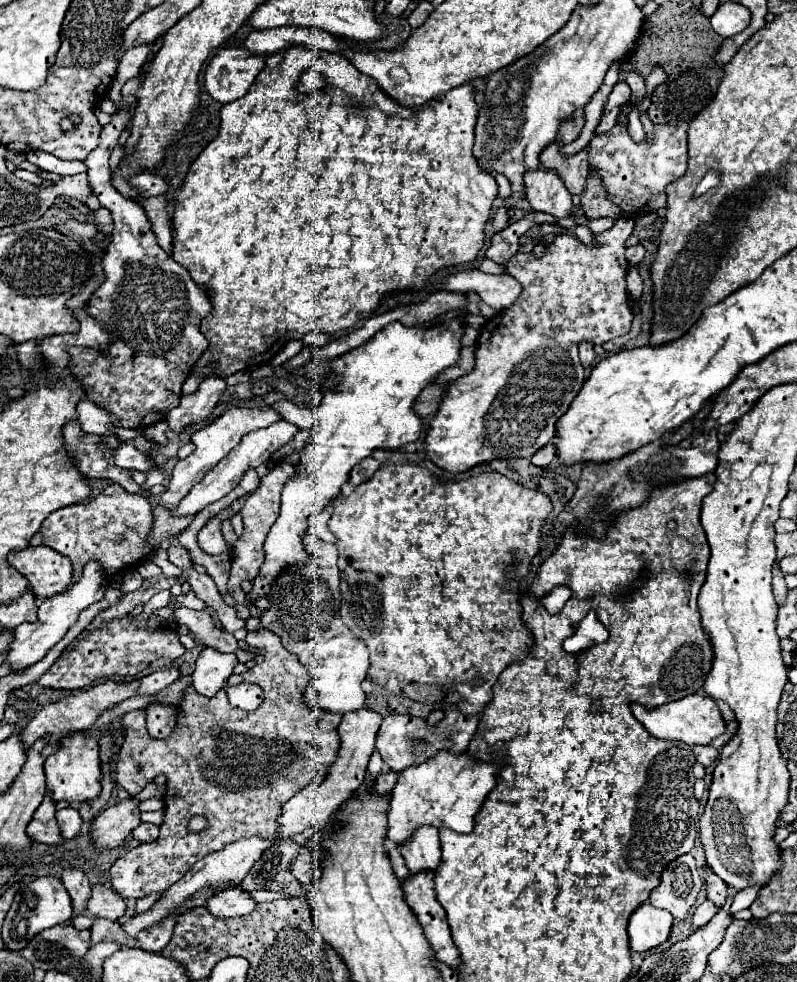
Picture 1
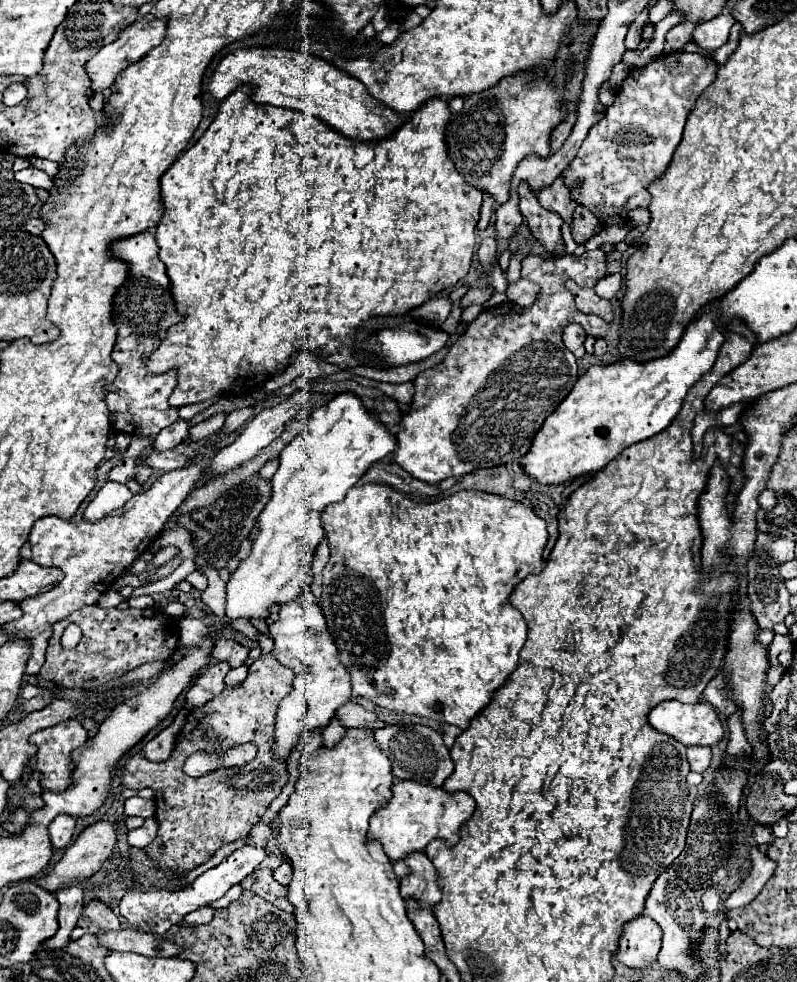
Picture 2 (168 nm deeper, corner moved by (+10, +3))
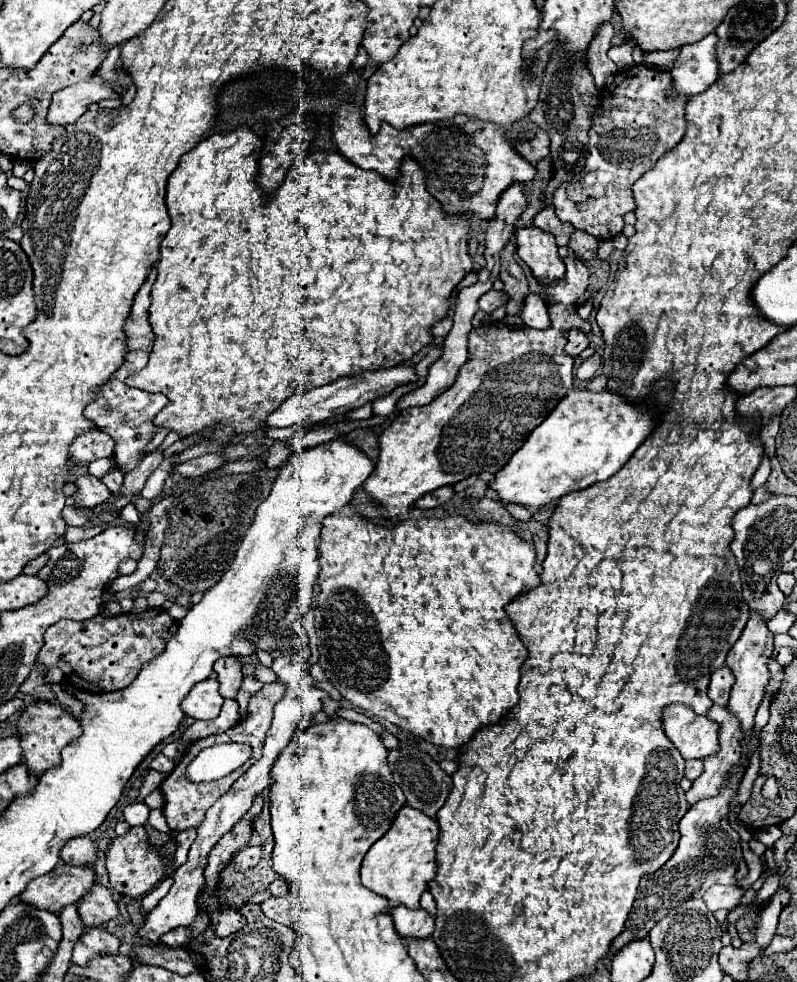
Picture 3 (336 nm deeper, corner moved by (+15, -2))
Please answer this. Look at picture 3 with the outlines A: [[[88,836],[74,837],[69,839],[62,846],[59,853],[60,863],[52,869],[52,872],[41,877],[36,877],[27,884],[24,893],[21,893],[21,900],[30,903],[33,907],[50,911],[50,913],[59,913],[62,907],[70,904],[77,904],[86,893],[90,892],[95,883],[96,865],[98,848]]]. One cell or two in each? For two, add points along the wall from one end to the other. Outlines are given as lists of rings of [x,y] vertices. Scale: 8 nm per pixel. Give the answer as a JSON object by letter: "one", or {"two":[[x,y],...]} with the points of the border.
{"A":{"two":[[60,863],[63,861],[71,864],[88,864],[93,867]]}}

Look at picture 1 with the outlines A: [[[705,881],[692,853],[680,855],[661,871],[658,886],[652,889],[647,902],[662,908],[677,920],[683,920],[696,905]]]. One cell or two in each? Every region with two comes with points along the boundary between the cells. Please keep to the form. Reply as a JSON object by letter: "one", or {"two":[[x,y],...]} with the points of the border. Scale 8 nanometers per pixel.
{"A":"one"}

